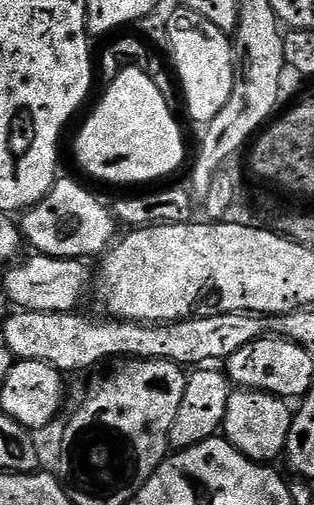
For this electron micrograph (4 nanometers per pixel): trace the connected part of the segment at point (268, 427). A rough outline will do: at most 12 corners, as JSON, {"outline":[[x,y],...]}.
{"outline":[[235,389],[221,431],[245,457],[287,450],[288,400]]}

